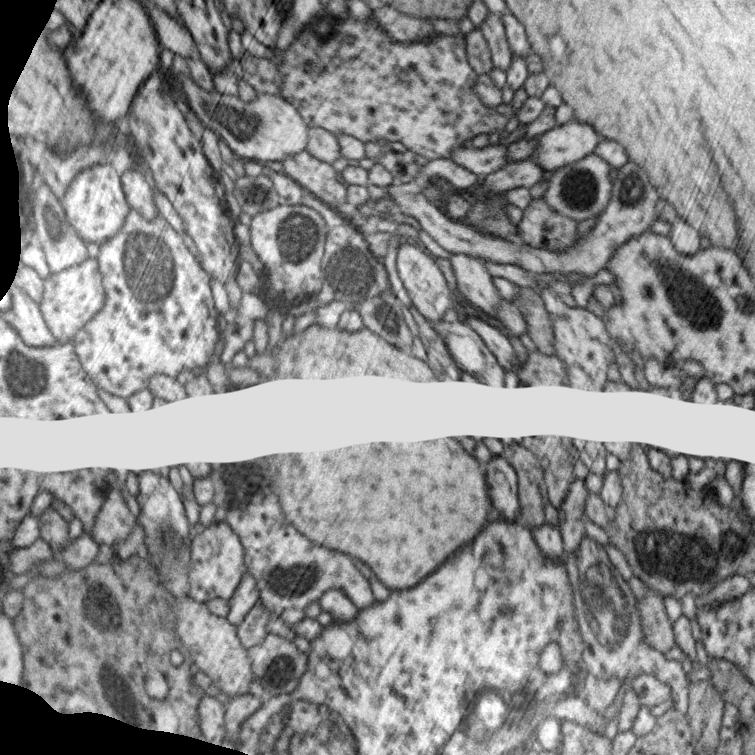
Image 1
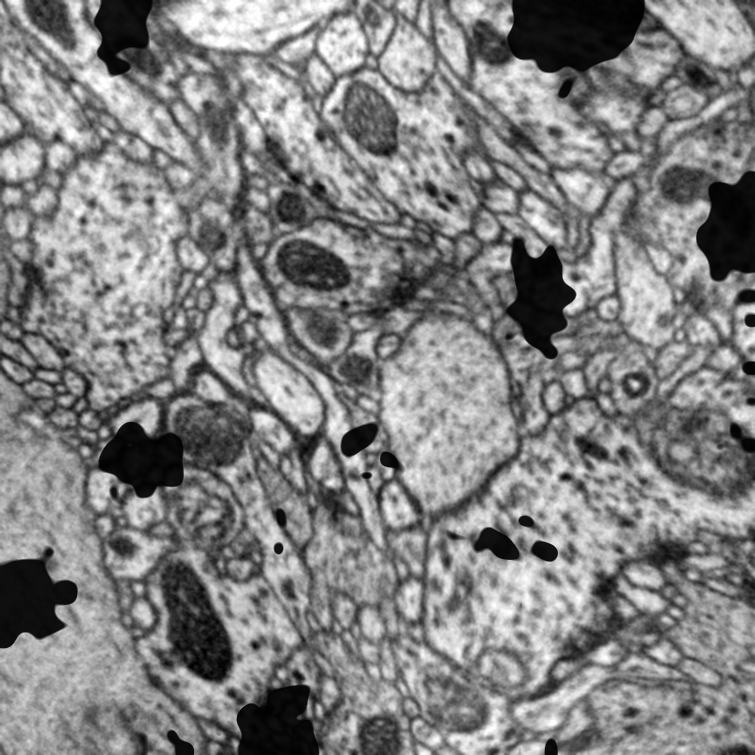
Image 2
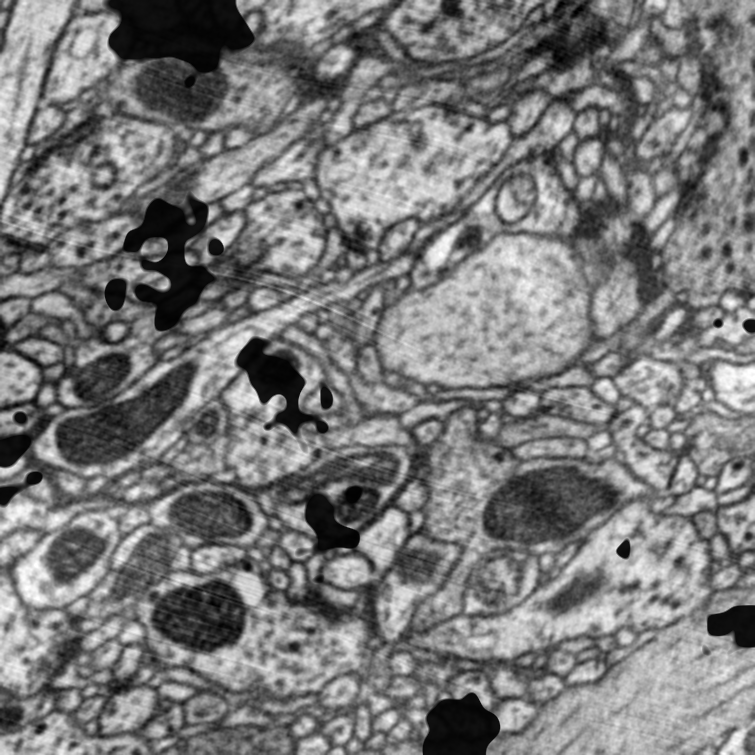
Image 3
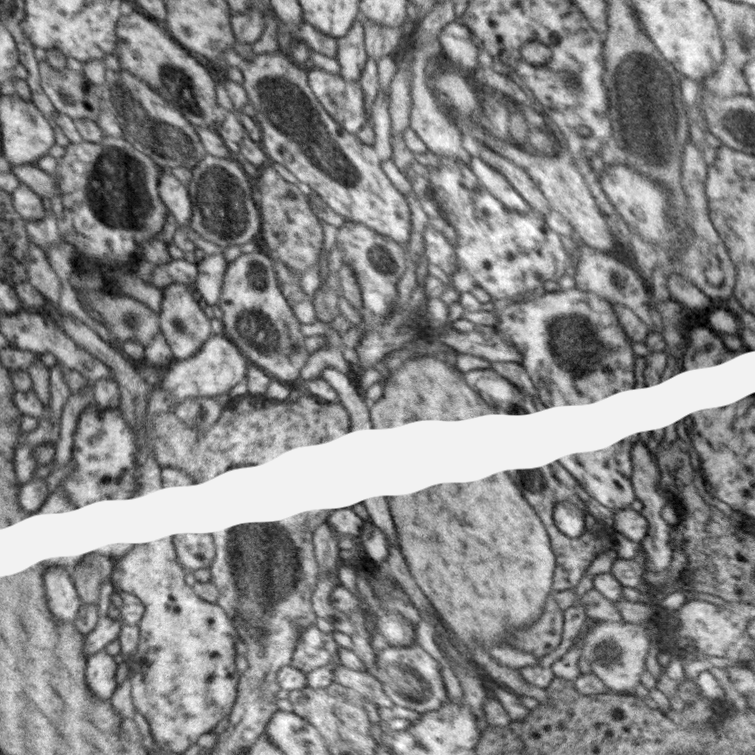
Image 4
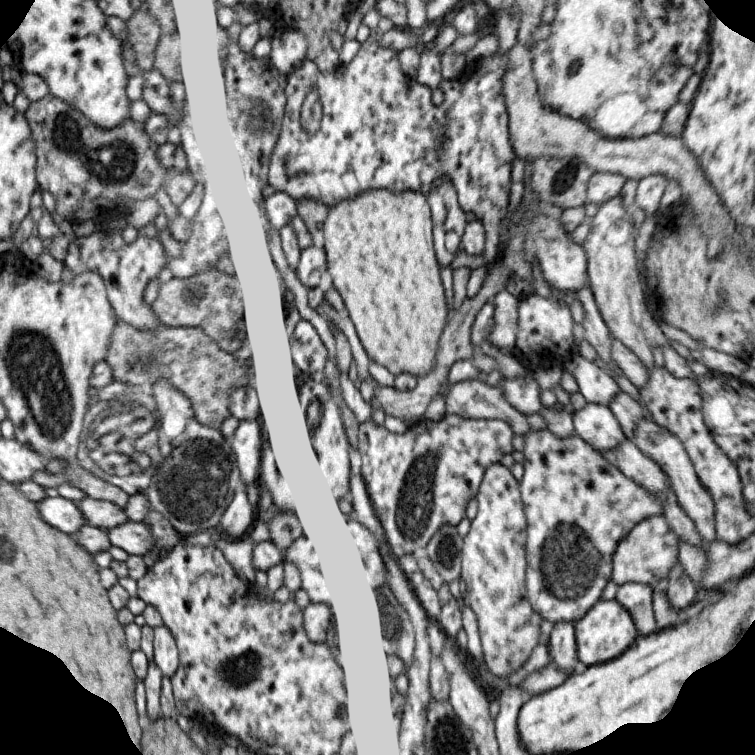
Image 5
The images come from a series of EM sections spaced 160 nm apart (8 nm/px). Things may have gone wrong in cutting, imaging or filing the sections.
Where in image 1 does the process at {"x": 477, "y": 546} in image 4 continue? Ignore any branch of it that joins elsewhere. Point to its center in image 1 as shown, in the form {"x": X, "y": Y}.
{"x": 382, "y": 482}

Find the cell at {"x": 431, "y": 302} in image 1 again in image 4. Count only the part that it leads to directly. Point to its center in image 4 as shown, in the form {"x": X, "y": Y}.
{"x": 257, "y": 315}

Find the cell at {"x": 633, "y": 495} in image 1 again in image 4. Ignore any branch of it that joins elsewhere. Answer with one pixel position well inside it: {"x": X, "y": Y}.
{"x": 336, "y": 712}

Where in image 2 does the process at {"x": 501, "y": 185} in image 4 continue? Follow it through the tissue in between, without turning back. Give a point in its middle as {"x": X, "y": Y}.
{"x": 546, "y": 220}

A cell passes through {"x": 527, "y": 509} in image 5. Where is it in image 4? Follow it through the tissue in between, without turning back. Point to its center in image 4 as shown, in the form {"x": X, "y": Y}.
{"x": 345, "y": 102}

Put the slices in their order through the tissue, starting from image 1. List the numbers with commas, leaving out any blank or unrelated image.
1, 2, 5, 3, 4

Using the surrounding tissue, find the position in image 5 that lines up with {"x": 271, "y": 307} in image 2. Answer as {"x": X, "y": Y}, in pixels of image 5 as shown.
{"x": 368, "y": 498}

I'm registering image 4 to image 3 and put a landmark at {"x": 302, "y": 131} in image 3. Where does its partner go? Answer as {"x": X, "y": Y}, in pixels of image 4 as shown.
{"x": 628, "y": 269}

